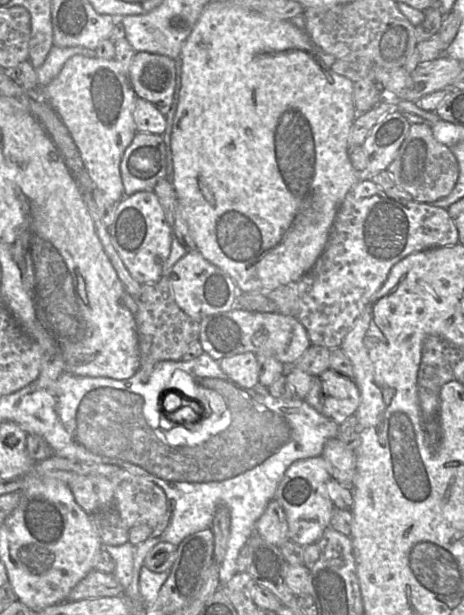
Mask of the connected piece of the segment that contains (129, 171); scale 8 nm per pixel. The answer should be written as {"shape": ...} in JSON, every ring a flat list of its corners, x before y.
{"shape":[[137,132,120,162,125,195,153,192,161,179,169,179,170,172,170,154,163,135]]}

